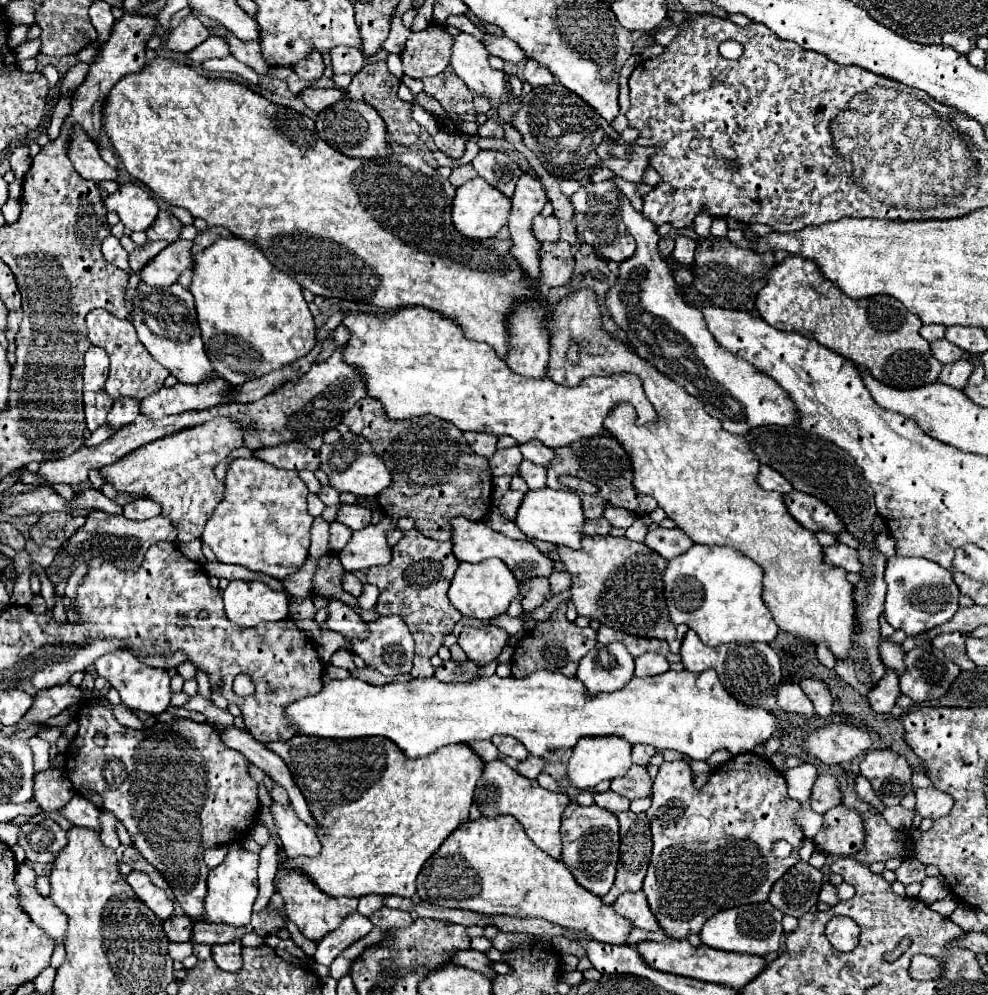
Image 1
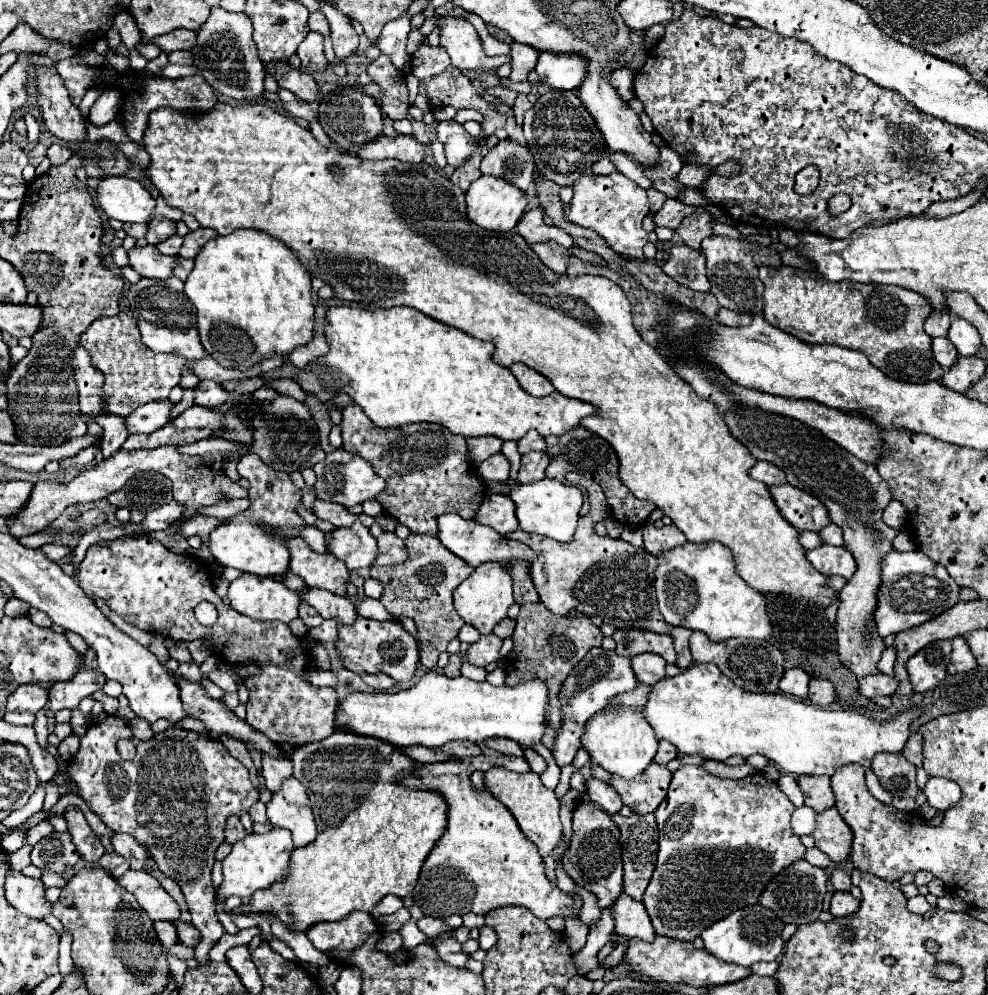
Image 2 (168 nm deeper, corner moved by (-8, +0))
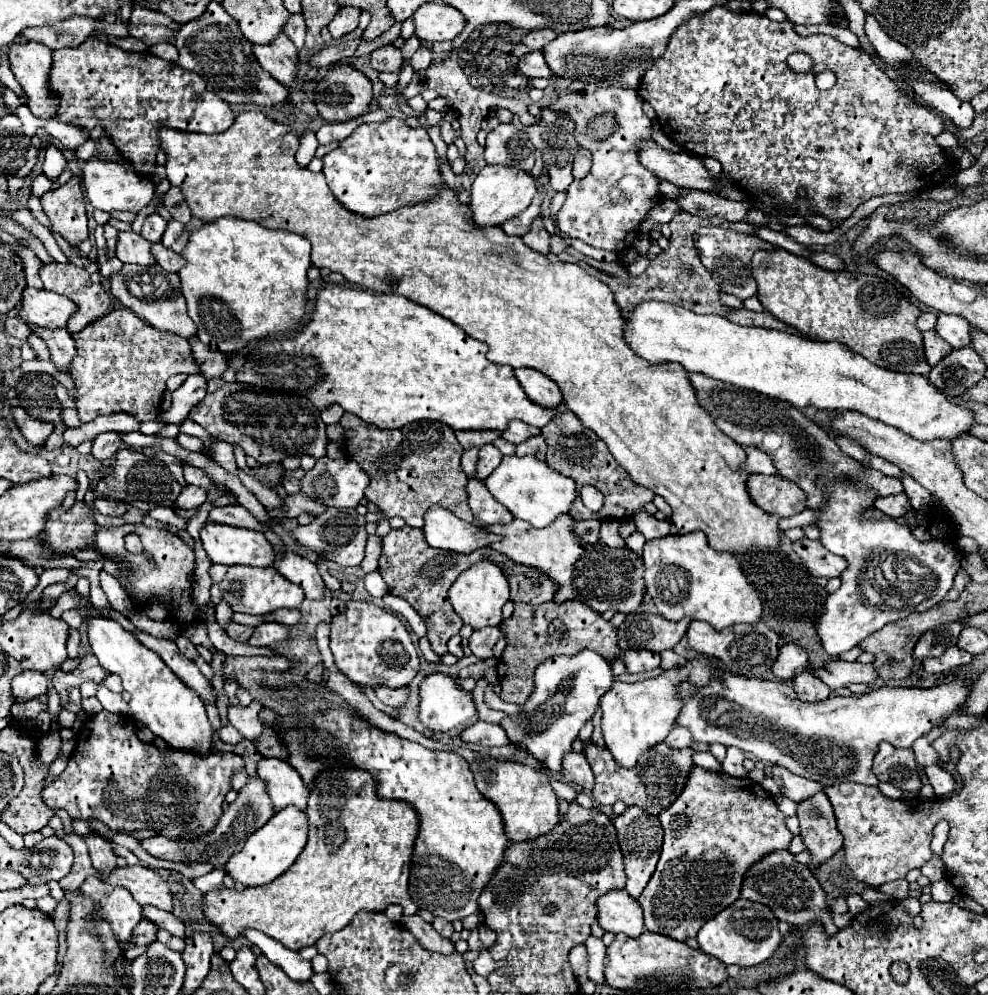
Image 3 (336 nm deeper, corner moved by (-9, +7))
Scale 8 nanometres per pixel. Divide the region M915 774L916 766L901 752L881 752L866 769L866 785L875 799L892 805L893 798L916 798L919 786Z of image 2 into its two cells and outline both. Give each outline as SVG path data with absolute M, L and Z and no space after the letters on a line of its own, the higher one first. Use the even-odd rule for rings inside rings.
M881 752L873 757L871 770L879 778L882 788L894 799L916 798L919 786L916 782L916 766L901 752Z
M871 767L866 769L866 785L875 799L879 800L879 802L883 804L892 805L892 795L890 795L890 792L886 792L885 789L882 788L879 778L875 776Z

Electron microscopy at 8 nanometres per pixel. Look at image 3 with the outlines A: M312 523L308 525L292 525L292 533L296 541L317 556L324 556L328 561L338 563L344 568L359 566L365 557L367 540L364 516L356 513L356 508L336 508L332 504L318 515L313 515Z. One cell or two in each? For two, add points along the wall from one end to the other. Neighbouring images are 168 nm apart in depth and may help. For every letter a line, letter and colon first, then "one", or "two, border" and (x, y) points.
A: one

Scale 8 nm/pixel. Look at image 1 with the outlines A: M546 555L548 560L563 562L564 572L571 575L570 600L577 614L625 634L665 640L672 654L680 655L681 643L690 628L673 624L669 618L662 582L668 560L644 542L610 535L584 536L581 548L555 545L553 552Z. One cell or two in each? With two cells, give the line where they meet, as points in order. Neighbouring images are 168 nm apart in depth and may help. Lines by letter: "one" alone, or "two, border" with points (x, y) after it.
A: one

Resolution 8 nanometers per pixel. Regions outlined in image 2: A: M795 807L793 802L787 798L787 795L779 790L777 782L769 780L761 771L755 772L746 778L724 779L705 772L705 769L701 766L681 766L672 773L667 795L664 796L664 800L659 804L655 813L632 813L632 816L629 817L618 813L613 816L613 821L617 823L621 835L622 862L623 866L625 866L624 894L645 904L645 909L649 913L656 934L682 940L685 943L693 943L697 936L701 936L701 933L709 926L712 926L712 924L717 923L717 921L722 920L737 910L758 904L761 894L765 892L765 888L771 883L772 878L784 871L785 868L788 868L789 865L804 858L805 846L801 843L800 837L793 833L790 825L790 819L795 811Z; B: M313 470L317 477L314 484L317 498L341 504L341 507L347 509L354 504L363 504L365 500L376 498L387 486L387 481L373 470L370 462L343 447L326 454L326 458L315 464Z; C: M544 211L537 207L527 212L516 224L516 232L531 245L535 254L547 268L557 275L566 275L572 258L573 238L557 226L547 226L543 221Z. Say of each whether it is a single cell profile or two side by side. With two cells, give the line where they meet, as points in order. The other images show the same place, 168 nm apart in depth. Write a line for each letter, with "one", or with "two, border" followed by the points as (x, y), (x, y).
A: two, border (654, 813), (658, 831), (657, 852), (654, 870), (644, 889), (641, 897), (642, 900)
B: one
C: two, border (531, 245), (540, 241), (551, 240), (570, 249)

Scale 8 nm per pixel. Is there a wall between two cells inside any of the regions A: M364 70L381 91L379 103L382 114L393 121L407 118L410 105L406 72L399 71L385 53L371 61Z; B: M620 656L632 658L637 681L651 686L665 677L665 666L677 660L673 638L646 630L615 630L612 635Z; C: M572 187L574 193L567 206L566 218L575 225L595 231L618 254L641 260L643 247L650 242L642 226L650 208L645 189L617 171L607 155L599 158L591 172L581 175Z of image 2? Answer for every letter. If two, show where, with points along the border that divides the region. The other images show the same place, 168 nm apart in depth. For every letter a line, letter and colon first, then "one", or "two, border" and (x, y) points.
A: one
B: two, border (632, 658), (643, 652), (653, 652), (660, 655), (667, 663)
C: two, border (618, 171), (606, 175), (591, 173)

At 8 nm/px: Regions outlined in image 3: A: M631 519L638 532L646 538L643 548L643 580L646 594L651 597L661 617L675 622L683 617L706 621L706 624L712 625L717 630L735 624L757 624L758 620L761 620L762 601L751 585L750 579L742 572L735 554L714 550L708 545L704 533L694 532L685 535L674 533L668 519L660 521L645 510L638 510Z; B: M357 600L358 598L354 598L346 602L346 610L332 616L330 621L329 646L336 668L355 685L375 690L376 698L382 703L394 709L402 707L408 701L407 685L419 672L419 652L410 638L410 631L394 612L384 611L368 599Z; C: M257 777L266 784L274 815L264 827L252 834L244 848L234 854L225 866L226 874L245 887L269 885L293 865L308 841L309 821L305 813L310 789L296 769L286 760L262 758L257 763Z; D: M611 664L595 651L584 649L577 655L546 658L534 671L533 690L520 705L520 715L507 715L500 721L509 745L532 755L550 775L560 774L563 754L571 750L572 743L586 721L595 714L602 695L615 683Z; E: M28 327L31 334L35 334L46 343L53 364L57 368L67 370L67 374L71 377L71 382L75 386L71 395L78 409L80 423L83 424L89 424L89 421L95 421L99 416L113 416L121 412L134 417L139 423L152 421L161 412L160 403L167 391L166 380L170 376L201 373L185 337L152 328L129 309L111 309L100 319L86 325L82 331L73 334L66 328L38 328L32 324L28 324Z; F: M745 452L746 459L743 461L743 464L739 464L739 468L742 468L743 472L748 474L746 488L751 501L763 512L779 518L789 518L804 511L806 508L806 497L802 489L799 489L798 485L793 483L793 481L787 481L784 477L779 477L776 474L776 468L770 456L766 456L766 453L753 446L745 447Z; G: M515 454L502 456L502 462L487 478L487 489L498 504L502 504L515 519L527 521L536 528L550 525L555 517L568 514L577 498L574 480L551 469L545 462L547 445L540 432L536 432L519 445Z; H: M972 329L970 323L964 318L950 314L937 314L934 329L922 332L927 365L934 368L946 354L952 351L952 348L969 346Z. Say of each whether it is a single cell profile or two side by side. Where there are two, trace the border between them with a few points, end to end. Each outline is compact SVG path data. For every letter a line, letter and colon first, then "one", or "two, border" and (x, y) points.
A: two, border (673, 533), (671, 532), (659, 538), (646, 541)
B: two, border (407, 686), (389, 688), (378, 685), (374, 689)
C: two, border (304, 811), (288, 804), (274, 812)
D: one
E: two, border (72, 334), (74, 355), (67, 370)
F: two, border (748, 474), (762, 474), (775, 474)
G: two, border (514, 454), (517, 456), (532, 454), (544, 460)
H: two, border (933, 329), (942, 339), (951, 348)

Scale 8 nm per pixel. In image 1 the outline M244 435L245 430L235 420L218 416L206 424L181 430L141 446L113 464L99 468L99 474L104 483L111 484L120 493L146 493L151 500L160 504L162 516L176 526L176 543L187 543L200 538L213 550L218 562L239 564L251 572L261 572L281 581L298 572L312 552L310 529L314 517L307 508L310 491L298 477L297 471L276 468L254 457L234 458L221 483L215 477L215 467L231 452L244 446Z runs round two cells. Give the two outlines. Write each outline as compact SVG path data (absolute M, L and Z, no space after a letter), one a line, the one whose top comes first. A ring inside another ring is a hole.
M218 416L206 424L181 430L181 432L161 437L160 440L154 440L153 443L141 446L113 464L99 468L99 474L104 483L111 484L120 493L149 495L151 500L161 505L162 516L167 517L176 526L178 533L176 543L191 542L201 537L207 522L226 493L224 485L215 477L215 467L223 462L231 452L244 446L244 435L245 430L235 423L235 420Z
M237 457L230 462L222 483L226 489L224 499L218 503L200 537L200 540L213 550L218 562L239 564L251 572L261 572L279 581L301 569L312 552L310 529L314 517L309 514L307 508L310 491L297 473L295 470L276 468L254 457Z

